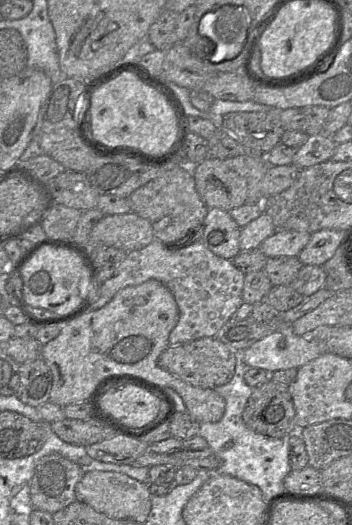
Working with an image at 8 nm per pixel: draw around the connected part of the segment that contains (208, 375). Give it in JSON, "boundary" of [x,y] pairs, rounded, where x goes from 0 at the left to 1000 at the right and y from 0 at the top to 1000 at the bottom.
{"boundary":[[[577,642],[511,657],[480,657],[452,678],[449,695],[548,735],[611,741],[659,722],[670,670],[616,642]]]}

